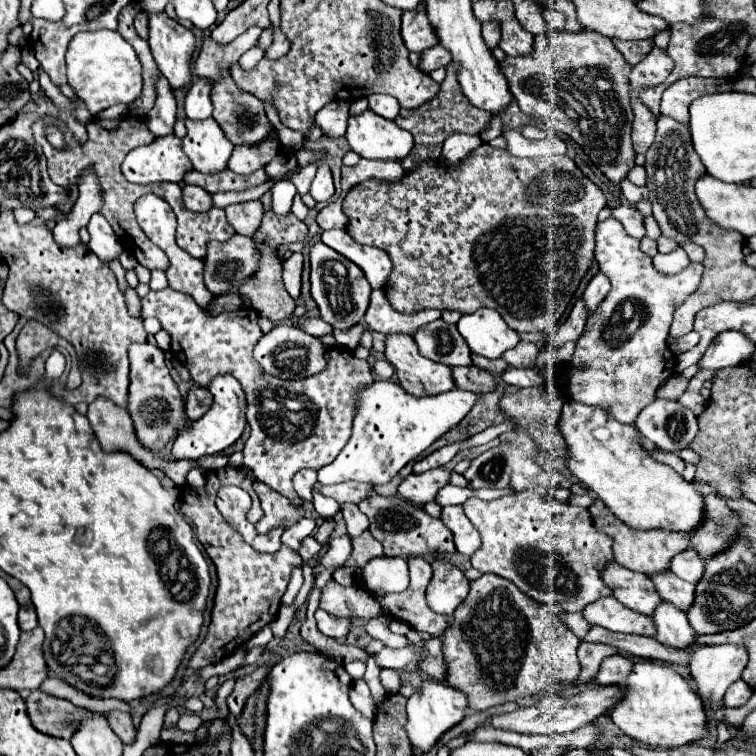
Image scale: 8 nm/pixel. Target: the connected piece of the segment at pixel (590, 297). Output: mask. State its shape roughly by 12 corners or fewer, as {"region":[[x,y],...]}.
{"region":[[601,271],[589,281],[583,301],[589,311],[605,299],[611,289]]}

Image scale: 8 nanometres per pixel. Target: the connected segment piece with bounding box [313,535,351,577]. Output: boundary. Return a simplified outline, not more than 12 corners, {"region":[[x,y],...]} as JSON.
{"region":[[347,535],[331,539],[317,559],[313,575],[341,567],[351,555]]}

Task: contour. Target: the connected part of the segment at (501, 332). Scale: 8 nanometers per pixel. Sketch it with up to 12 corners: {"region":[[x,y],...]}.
{"region":[[485,307],[457,329],[473,353],[491,359],[519,343],[501,315]]}

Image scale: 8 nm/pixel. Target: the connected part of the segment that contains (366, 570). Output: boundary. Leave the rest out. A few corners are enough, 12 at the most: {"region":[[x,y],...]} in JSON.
{"region":[[375,557],[361,569],[369,593],[401,593],[407,559]]}

